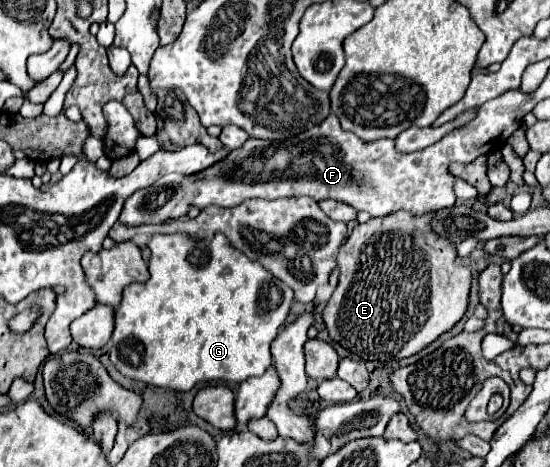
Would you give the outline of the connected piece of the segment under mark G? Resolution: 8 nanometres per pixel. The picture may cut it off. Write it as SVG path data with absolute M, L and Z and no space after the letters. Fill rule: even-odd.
M153 234L147 248L151 250L151 278L147 282L129 284L115 310L113 346L109 352L113 366L127 378L159 388L173 388L177 392L187 392L195 384L209 380L239 384L251 376L263 376L271 366L271 342L289 314L293 290L269 276L261 264L233 250L221 234L211 242L195 242L185 234ZM129 348L135 350L139 364L129 364L129 354L125 354Z

